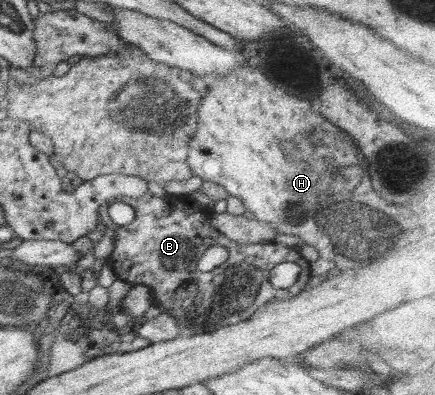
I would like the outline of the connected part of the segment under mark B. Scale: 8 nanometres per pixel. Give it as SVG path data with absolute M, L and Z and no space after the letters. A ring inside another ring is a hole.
M148 191L140 198L126 197L126 203L136 212L136 219L128 226L116 225L108 218L108 206L113 202L102 202L99 207L98 229L110 229L115 232L114 245L111 247L111 265L117 279L140 284L150 289L154 304L161 306L163 312L178 319L180 326L188 327L195 333L211 332L221 327L247 320L258 308L273 299L287 300L305 289L312 273L310 262L303 258L297 249L278 242L236 243L223 233L212 228L207 217L213 212L200 205L194 196L179 195L169 198L160 197ZM291 261L301 267L300 275L294 285L288 289L276 289L269 280L275 265Z

